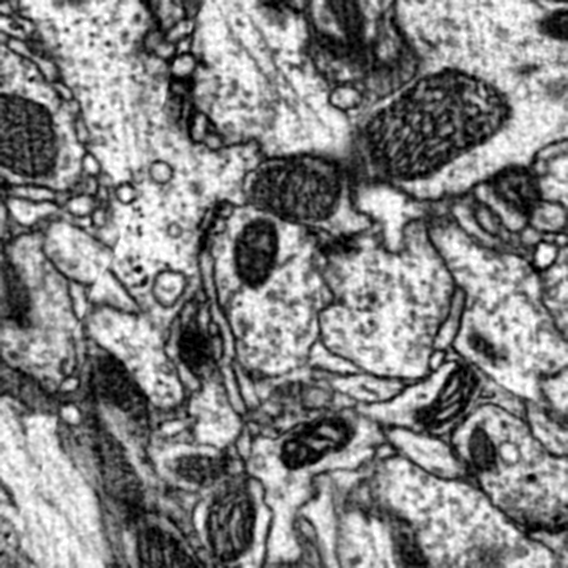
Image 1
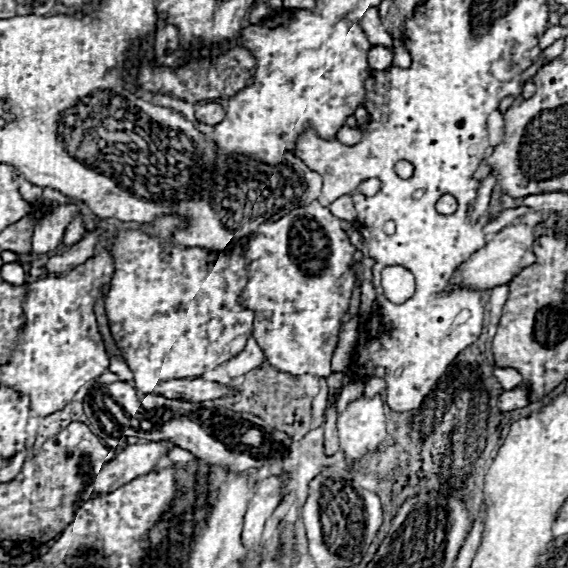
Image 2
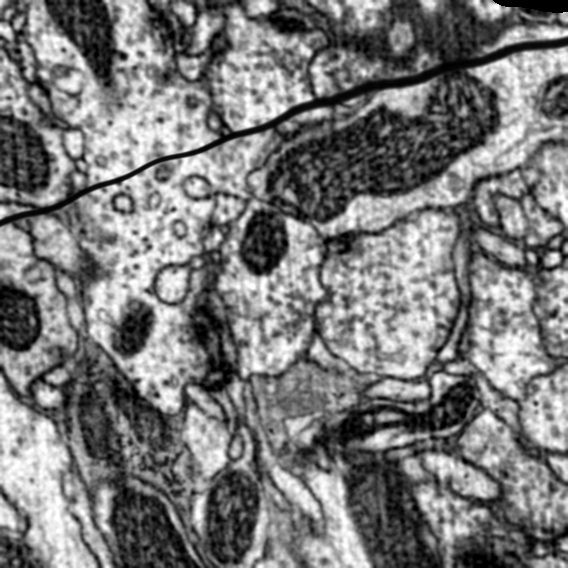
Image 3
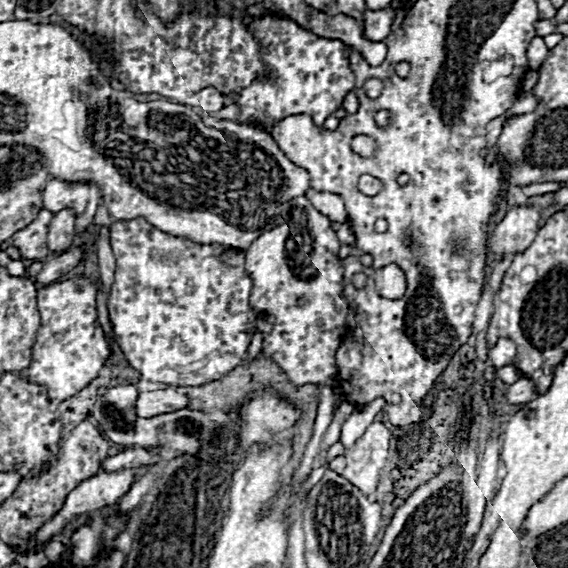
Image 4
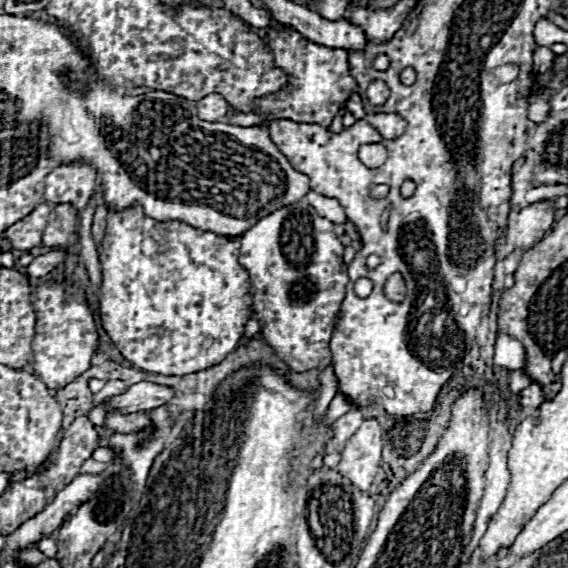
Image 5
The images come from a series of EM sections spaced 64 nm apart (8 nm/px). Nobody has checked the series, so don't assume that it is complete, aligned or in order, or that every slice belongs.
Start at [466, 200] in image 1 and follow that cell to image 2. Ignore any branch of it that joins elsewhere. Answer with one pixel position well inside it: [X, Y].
[84, 250]

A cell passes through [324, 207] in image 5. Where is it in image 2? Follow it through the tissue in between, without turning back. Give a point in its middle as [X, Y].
[343, 207]

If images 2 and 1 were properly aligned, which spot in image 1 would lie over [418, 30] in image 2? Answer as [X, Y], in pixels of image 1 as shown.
[148, 17]

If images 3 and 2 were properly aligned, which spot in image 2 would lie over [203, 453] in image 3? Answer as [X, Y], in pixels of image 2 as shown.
[367, 451]

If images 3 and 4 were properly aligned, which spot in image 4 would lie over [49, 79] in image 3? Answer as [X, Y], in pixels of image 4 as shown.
[514, 68]

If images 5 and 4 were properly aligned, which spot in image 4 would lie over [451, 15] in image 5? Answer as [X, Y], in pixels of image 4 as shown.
[446, 8]

